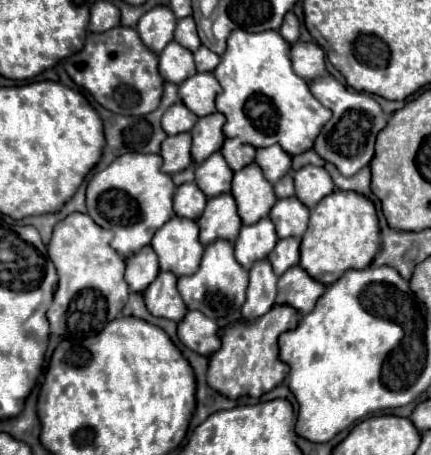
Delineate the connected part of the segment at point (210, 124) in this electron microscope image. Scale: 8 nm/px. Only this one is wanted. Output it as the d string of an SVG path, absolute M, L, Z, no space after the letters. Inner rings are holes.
M211 113L211 115L201 117L197 121L197 125L191 129L191 135L193 135L191 157L197 165L201 161L205 161L205 157L209 157L209 153L215 153L221 149L221 145L225 141L225 135L221 131L223 123L225 123L225 115Z

